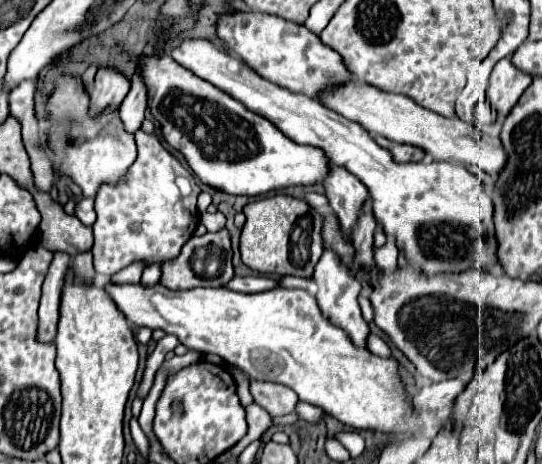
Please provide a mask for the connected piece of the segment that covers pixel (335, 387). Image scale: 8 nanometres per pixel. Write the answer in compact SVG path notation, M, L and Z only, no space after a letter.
M107 283L105 285L105 291L107 295L115 301L115 305L119 307L119 311L125 315L125 319L129 321L131 327L149 327L149 329L161 329L165 331L167 335L175 335L179 339L179 343L183 343L187 349L193 349L193 351L199 351L203 355L207 353L215 353L219 355L223 361L227 363L233 363L237 365L243 373L247 373L249 379L259 379L259 381L271 381L271 383L281 383L281 385L287 385L291 387L297 395L299 395L299 401L307 401L311 405L319 405L325 413L333 415L335 419L339 419L341 423L349 425L349 427L355 427L355 429L375 429L375 431L389 431L389 433L405 433L405 435L419 435L423 429L427 427L439 427L441 423L437 423L435 415L431 411L417 411L413 409L411 405L407 405L405 401L405 389L399 385L399 375L397 375L397 361L391 357L391 359L381 359L377 355L373 355L371 351L363 351L359 347L355 347L351 343L351 339L347 337L347 333L335 325L331 325L323 315L321 315L321 309L315 301L313 295L309 295L307 291L303 289L273 289L273 291L263 291L263 293L237 293L237 291L231 291L231 289L187 289L187 291L171 291L167 287L163 287L161 283L155 283L153 287L145 287L141 283L135 283L135 285L115 285L115 283Z

